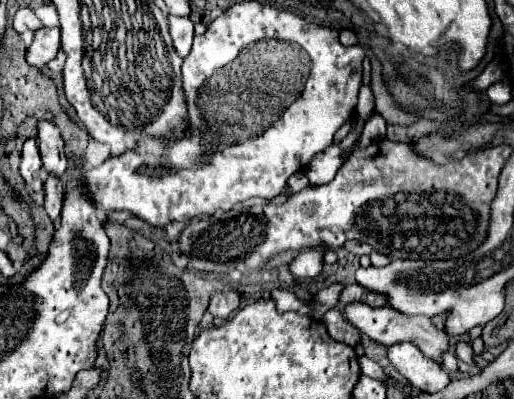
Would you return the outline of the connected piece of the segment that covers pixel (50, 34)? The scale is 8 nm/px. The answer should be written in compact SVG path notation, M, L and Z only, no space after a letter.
M40 28L34 34L34 42L26 50L28 64L44 68L60 50L60 28Z

